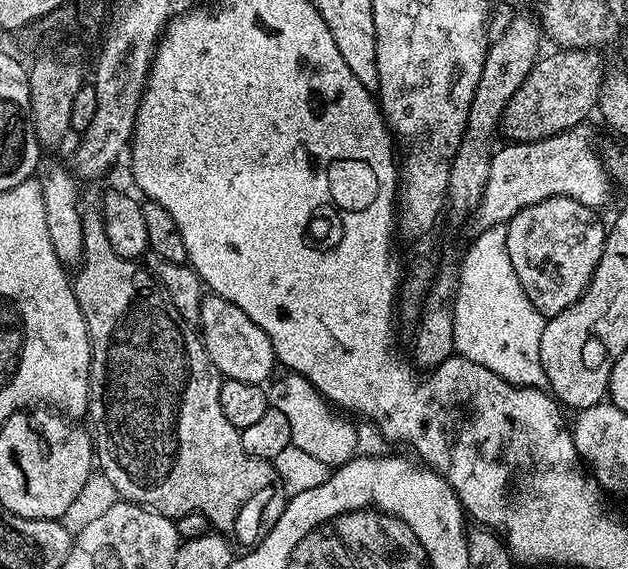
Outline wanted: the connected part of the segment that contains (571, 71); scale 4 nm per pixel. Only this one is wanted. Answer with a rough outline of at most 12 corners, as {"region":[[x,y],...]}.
{"region":[[598,52],[543,55],[512,94],[501,135],[527,144],[598,108]]}

